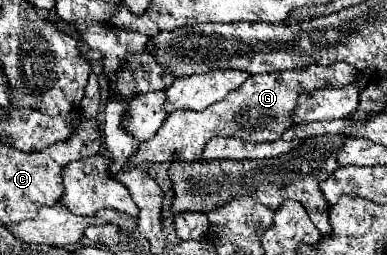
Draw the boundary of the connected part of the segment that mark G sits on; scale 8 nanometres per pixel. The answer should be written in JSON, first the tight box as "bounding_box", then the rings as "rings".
{"bounding_box":[130,63,362,167],"rings":[[[334,63],[334,65],[308,65],[304,69],[292,69],[292,71],[280,71],[280,73],[264,73],[264,75],[250,75],[246,79],[246,83],[242,83],[242,87],[230,91],[230,95],[226,95],[226,99],[210,105],[204,111],[174,111],[168,115],[166,123],[162,125],[162,129],[154,135],[154,139],[148,139],[144,143],[140,143],[138,153],[134,157],[130,157],[130,167],[138,167],[138,165],[150,165],[150,163],[172,163],[172,161],[196,161],[202,155],[204,145],[208,143],[208,139],[212,137],[240,137],[246,141],[254,141],[254,143],[264,143],[264,141],[276,141],[282,137],[282,133],[286,129],[290,129],[294,125],[292,119],[292,111],[296,107],[298,95],[312,91],[312,89],[330,89],[330,87],[346,87],[350,83],[358,83],[358,79],[362,79],[362,73],[356,67],[350,67],[346,63]]]}

